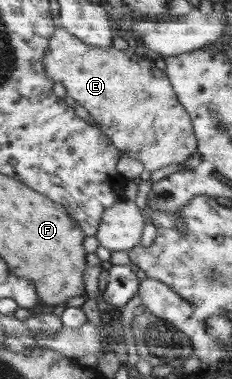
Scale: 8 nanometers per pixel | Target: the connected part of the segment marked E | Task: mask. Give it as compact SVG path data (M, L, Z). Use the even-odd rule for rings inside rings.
M57 27L43 63L46 75L66 87L67 95L90 113L123 156L138 159L146 171L184 162L199 149L191 116L175 94L170 77L154 61L136 55L133 46L124 51L94 47Z

